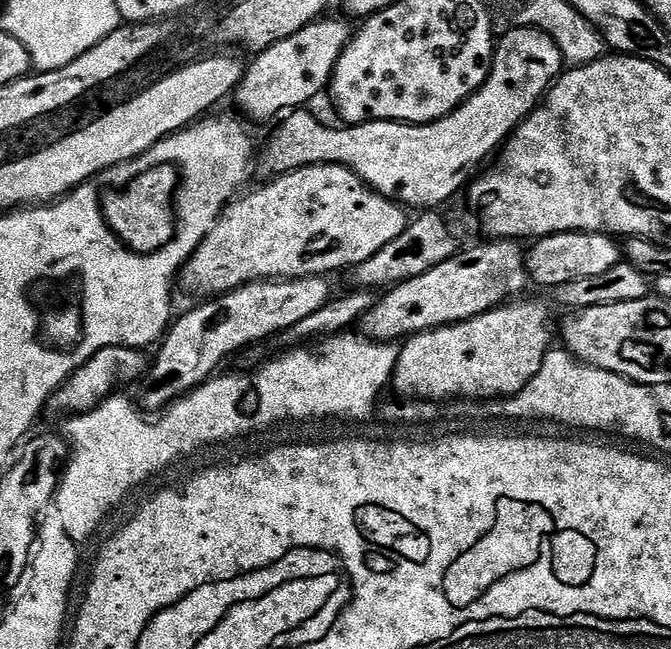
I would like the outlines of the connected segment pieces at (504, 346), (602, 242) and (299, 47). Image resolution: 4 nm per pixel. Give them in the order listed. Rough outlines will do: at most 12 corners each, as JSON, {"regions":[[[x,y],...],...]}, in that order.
{"regions":[[[544,304],[403,341],[404,398],[516,396],[553,347]],[[602,232],[542,236],[526,252],[529,281],[555,290],[621,260]],[[315,20],[257,52],[234,101],[254,120],[308,106],[352,39]]]}

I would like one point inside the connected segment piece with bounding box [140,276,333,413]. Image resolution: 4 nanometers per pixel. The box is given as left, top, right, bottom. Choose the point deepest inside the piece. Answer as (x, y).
(196, 343)

